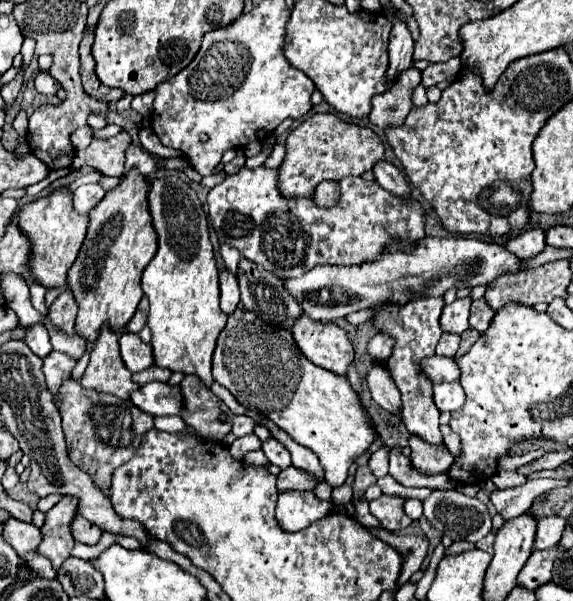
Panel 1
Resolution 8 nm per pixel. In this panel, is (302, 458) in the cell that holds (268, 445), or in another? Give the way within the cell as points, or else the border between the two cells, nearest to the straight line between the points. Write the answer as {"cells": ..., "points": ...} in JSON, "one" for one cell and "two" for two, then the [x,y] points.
{"cells":"two","points":[[270,437],[272,439],[278,440],[292,454],[292,465]]}

